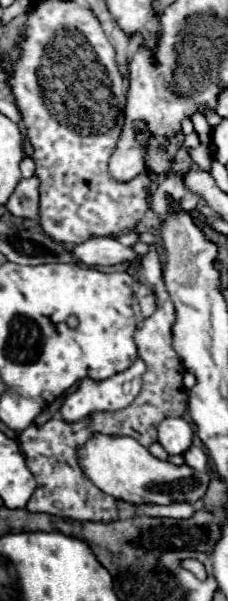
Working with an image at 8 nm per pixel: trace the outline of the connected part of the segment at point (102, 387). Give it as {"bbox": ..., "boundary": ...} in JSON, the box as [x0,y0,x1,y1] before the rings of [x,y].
{"bbox":[61,359,145,421],"boundary":[[[137,359],[129,369],[105,381],[95,383],[91,379],[83,379],[79,389],[63,401],[61,417],[65,421],[79,421],[95,411],[119,411],[127,407],[141,389],[143,373],[145,363]]]}

